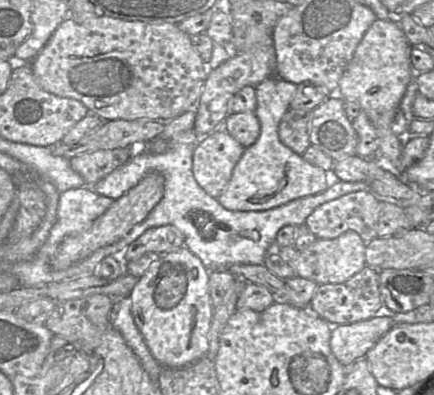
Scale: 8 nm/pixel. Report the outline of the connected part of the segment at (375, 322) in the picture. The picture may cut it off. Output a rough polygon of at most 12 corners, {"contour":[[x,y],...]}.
{"contour":[[392,314],[333,326],[330,349],[346,368],[396,325]]}

